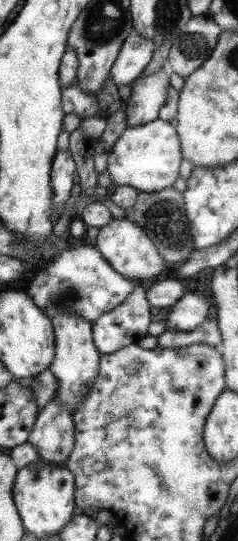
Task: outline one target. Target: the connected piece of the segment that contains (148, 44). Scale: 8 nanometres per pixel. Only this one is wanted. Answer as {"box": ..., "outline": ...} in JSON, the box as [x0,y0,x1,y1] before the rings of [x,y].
{"box":[110,32,155,88],"outline":[[[133,32],[119,49],[118,57],[110,70],[113,84],[120,88],[132,84],[141,76],[151,60],[155,48],[152,41]]]}

